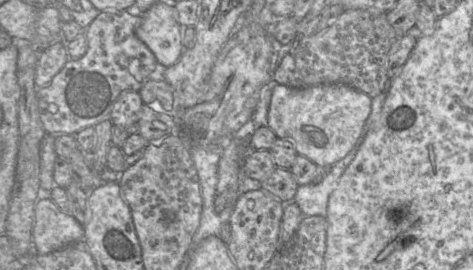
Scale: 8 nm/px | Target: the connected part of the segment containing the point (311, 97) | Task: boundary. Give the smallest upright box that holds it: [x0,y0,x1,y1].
[267,84,372,167]

